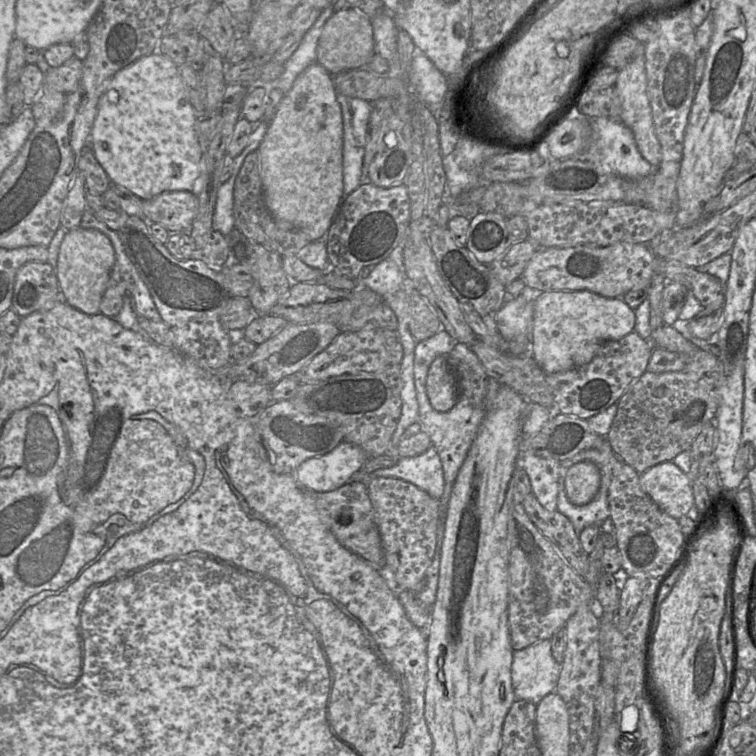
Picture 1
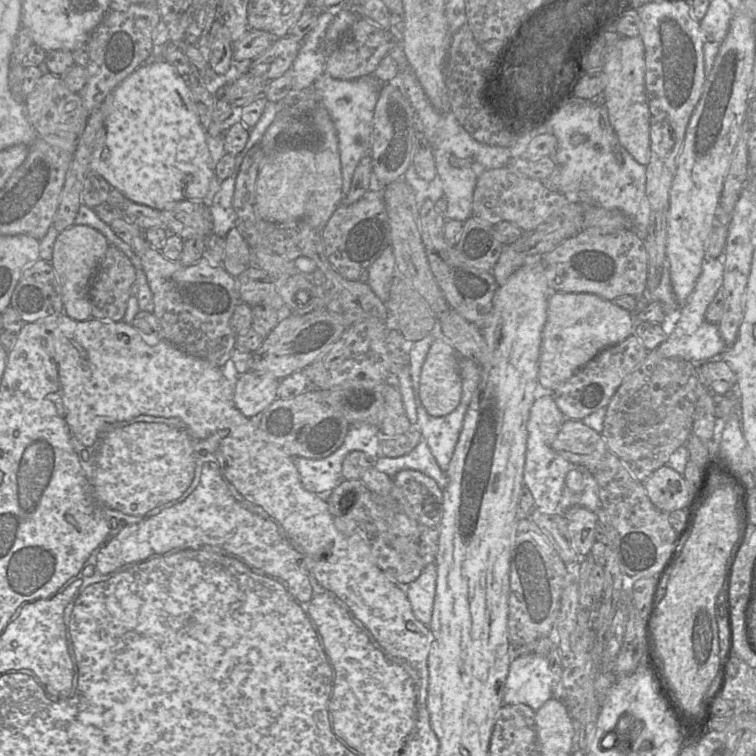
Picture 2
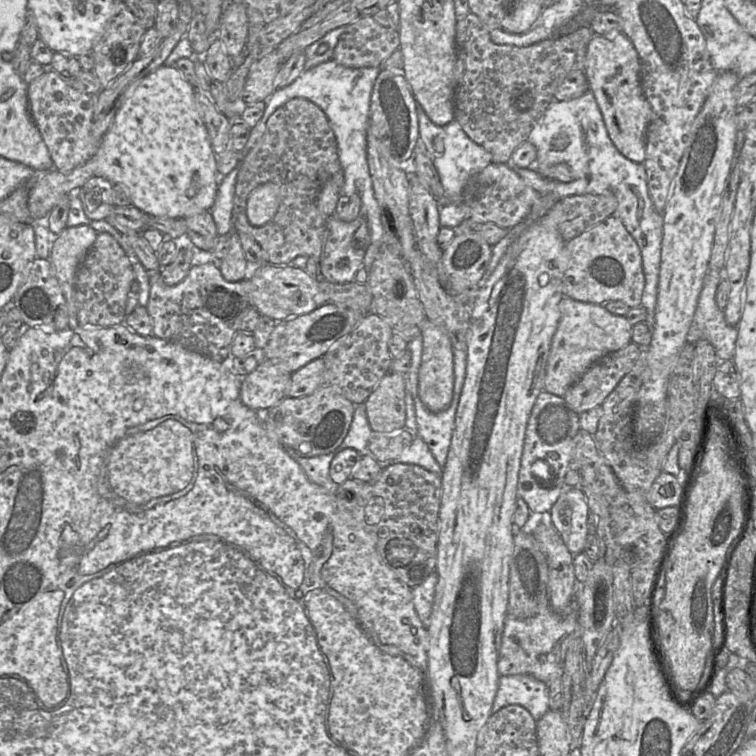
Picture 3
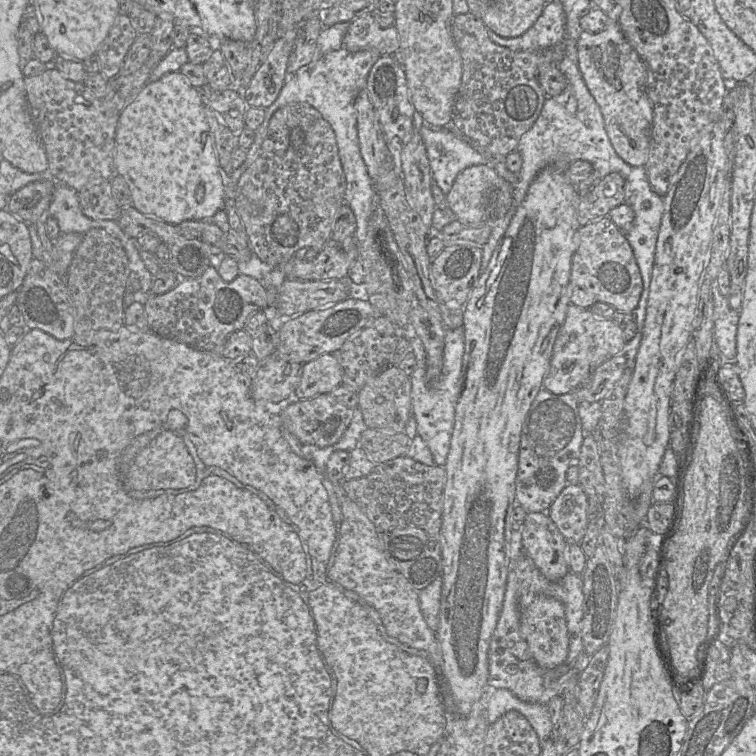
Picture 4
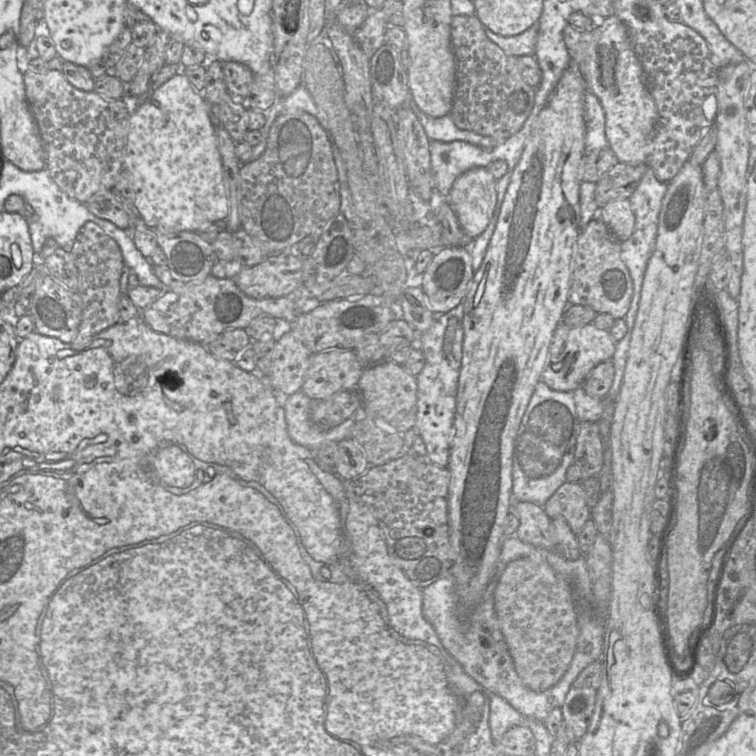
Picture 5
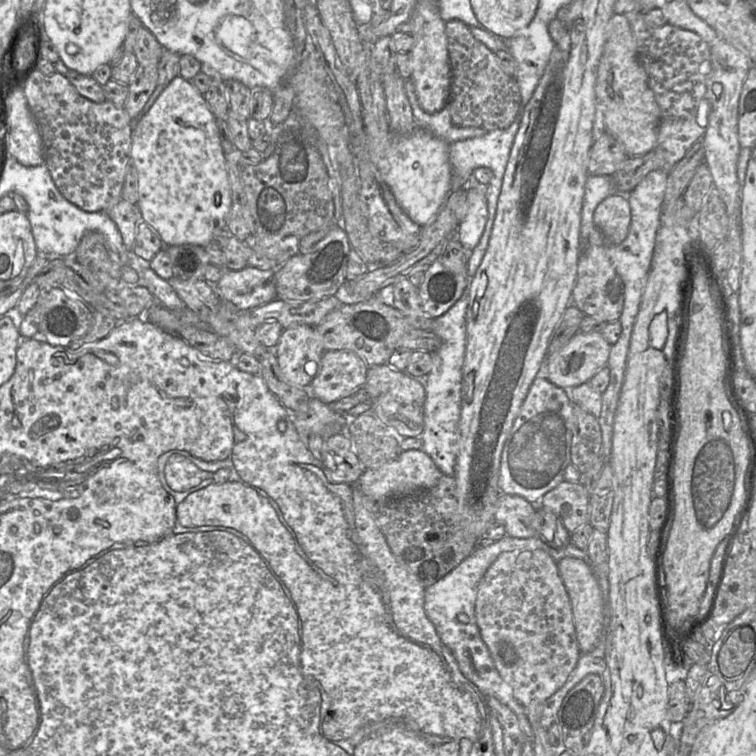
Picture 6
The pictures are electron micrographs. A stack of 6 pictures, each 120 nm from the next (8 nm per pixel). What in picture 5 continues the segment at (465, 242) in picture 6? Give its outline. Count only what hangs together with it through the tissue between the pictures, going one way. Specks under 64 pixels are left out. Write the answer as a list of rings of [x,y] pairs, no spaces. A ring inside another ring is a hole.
[[[472,168],[458,176],[447,201],[469,240],[477,238],[489,224],[497,202],[496,181],[487,168]]]

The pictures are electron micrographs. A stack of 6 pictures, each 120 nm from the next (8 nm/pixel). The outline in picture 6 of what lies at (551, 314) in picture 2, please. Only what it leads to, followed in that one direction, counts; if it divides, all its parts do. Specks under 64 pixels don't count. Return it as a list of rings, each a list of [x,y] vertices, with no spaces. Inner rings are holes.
[[[578,332],[562,348],[547,356],[547,379],[564,390],[587,383],[600,369],[607,366],[610,349],[611,345],[601,332]]]

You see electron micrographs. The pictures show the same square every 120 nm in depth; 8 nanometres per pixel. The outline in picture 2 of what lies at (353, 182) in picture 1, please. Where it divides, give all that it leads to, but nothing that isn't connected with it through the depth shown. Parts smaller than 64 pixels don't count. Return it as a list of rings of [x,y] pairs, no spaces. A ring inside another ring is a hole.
[[[326,73],[313,83],[320,102],[329,112],[336,128],[342,172],[342,199],[350,191],[352,178],[360,160],[371,154],[373,116],[382,84],[374,75],[355,80],[339,80]]]

